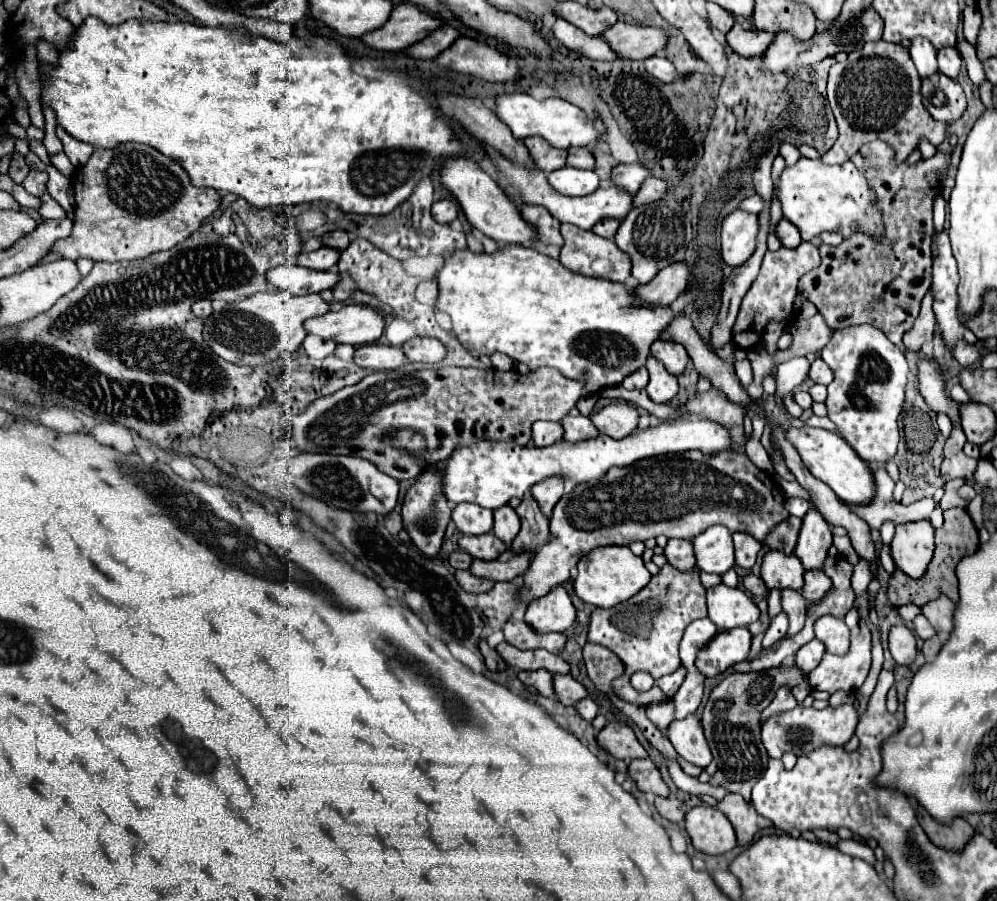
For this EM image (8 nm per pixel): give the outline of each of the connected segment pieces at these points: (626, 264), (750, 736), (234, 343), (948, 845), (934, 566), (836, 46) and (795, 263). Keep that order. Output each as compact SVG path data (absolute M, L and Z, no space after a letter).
M561 225L561 235L565 239L565 245L561 247L561 265L567 267L569 271L575 271L579 275L587 277L601 277L617 283L625 283L631 275L631 261L629 255L623 253L615 241L611 239L601 239L599 235L593 235L593 231L577 229L575 225Z
M777 667L769 671L753 673L729 673L709 695L709 701L703 709L701 723L705 737L709 741L713 759L719 771L709 779L711 785L721 785L731 793L743 795L745 801L751 801L751 789L761 779L767 763L767 751L761 743L761 713L773 701L775 691L781 685L795 687L805 679L805 675L793 667Z
M287 291L255 293L243 301L227 303L221 311L213 311L205 319L203 337L225 361L255 367L277 359L285 351L297 351L305 339L303 321L325 315L327 311L329 305L321 299L321 295L297 297Z
M917 805L917 817L919 817L921 827L929 835L929 839L933 843L937 843L937 847L947 849L947 851L961 851L961 847L965 847L965 843L969 843L969 839L975 835L975 829L961 817L955 819L951 825L943 825L943 823L935 821L919 805Z
M947 509L945 511L945 523L943 523L941 529L937 529L935 555L933 555L925 575L921 579L909 579L909 575L905 575L899 567L895 567L895 571L889 577L889 587L887 587L889 603L895 605L895 607L901 607L901 605L907 605L907 603L921 607L921 605L937 599L937 595L941 595L941 593L957 603L959 595L957 595L955 567L965 555L975 553L977 547L979 547L979 535L977 535L977 529L975 529L969 513L965 509Z
M869 7L867 11L863 11L863 15L849 19L843 27L831 27L827 33L817 31L809 41L795 41L789 33L781 31L775 35L773 43L769 45L769 49L765 51L765 55L761 55L763 59L763 69L767 73L795 73L799 67L807 67L807 65L815 65L825 57L831 57L839 51L851 53L861 49L867 41L879 41L883 35L883 19L873 11L873 7Z
M803 241L795 249L779 247L773 253L771 251L765 253L763 263L761 263L761 271L759 271L757 279L753 281L751 289L747 291L741 311L739 311L739 317L737 317L737 323L735 323L735 343L741 349L751 349L751 347L759 345L761 335L763 335L769 321L793 319L793 301L797 295L797 281L801 279L801 275L819 267L819 263L821 263L819 249L807 241Z

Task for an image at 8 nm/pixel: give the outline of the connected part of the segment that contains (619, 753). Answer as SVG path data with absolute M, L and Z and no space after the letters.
M607 723L597 735L599 747L611 753L615 759L641 759L647 757L647 751L637 741L633 729L625 723Z

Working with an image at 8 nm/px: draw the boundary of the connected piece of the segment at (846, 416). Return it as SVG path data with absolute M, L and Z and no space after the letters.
M857 325L835 329L831 341L821 351L821 359L835 373L825 405L827 417L835 423L837 433L865 463L891 461L897 453L897 417L903 411L909 373L901 347L891 343L877 327Z

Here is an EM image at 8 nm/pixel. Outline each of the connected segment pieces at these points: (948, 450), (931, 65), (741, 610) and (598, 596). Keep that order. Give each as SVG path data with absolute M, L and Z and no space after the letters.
M953 425L951 435L945 443L945 461L941 465L941 479L943 481L951 481L955 477L965 477L967 481L973 479L973 471L977 467L977 461L963 453L965 441L967 439L965 439L965 433L961 431L961 427Z
M915 37L913 43L911 43L911 47L909 47L909 51L911 51L911 59L913 59L913 63L915 63L921 79L929 79L931 75L939 73L937 59L935 59L937 49L931 45L929 39Z
M723 583L707 589L707 609L709 619L719 631L745 627L759 619L759 609L755 603L751 603L751 597L745 591L727 587Z
M607 545L607 547L597 547L591 553L587 553L579 565L579 573L573 581L575 593L579 599L585 603L591 603L595 607L609 609L617 603L623 603L631 599L635 593L639 593L651 579L651 573L645 569L645 563L641 557L633 555L629 547L617 547L617 545Z

